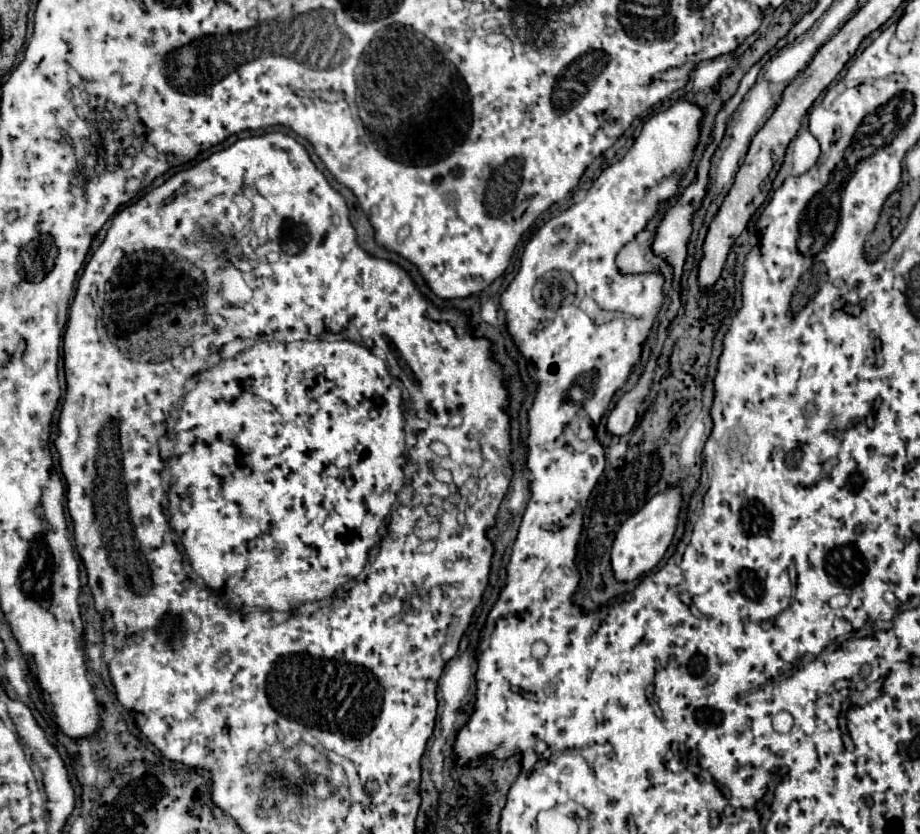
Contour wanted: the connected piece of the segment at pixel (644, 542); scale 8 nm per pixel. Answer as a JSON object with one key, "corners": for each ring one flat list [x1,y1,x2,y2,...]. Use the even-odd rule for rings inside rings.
{"corners":[[669,488,657,496,653,496,643,510,633,514,617,532,617,538,611,548,611,566,613,576,619,582,633,582,641,574,653,570,663,554,667,552,679,518,679,504,681,504,681,488]]}

